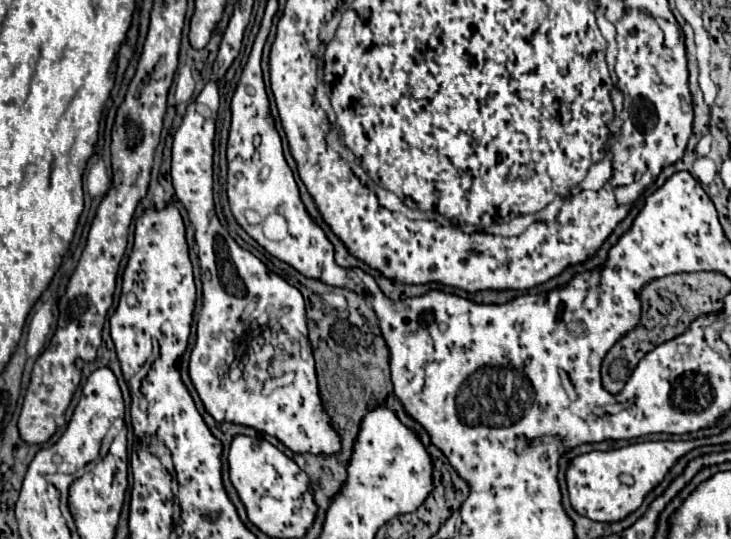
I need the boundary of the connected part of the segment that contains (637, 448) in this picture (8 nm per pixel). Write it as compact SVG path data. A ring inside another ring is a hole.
M712 437L696 441L658 441L658 443L644 441L616 451L606 451L606 453L592 451L588 455L580 455L574 459L566 475L572 507L580 515L586 515L592 521L602 521L602 523L622 521L644 503L644 497L656 485L664 481L664 477L678 463L680 457L702 445L714 445ZM622 475L630 475L634 479L634 485L622 483Z

